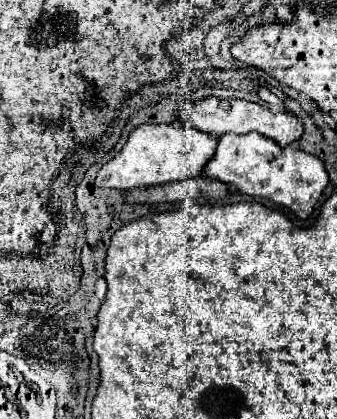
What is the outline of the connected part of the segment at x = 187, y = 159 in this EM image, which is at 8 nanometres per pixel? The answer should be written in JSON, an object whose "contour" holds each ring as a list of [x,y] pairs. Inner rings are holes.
{"contour":[[[172,124],[138,126],[130,134],[124,150],[100,168],[94,184],[96,186],[110,184],[110,188],[126,192],[140,186],[158,186],[166,182],[188,180],[204,172],[204,166],[214,156],[216,146],[218,146],[216,136],[210,136],[190,126],[172,126]]]}

